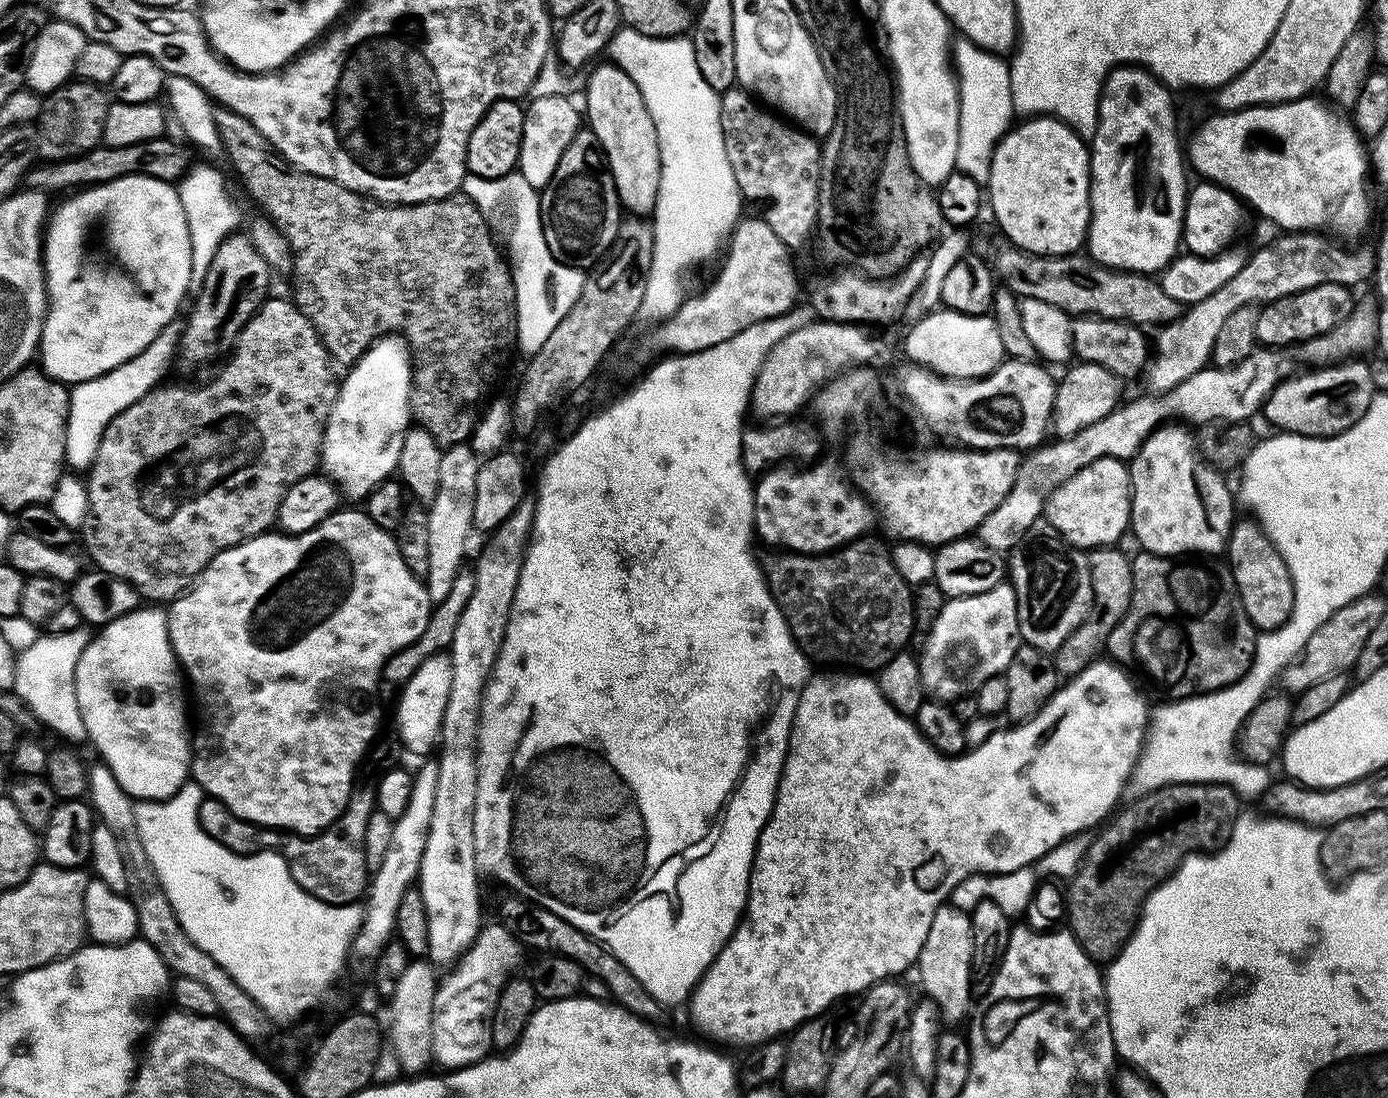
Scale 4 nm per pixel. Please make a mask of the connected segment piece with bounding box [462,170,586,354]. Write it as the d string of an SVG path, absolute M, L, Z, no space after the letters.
M513 170L508 175L493 180L469 174L464 178L462 192L482 210L494 207L496 200L516 200L510 232L515 234L516 244L532 244L532 248L528 248L528 256L520 256L520 272L528 276L528 284L524 284L520 292L524 292L528 300L524 300L524 304L516 304L514 336L528 354L535 354L550 338L550 334L558 330L558 322L566 318L570 306L578 302L578 294L582 294L582 286L586 279L585 273L574 264L563 264L558 258L554 258L550 246L546 246L544 223L542 218L536 220L536 205L540 203L537 199L537 189L532 188L530 182L526 182L526 178L522 178L519 170Z

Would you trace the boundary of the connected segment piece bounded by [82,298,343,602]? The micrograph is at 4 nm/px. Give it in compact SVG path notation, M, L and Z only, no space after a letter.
M268 298L240 329L239 337L234 344L235 350L236 353L229 358L228 365L213 380L208 380L205 384L168 384L165 388L153 387L136 404L119 413L105 430L95 461L87 473L88 504L82 526L84 522L84 540L88 543L88 552L92 555L93 562L96 563L93 565L107 576L127 580L133 584L145 601L175 600L199 577L200 571L223 548L233 548L244 540L264 535L276 524L276 515L286 490L302 477L313 475L319 467L324 427L328 424L330 415L342 394L343 381L339 375L336 377L337 369L334 367L334 361L328 355L328 347L320 341L320 333L312 325L312 321L291 299Z

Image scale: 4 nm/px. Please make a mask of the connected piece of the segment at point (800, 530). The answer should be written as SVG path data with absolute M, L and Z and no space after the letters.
M817 459L807 466L772 466L763 473L761 480L754 484L756 494L756 509L754 518L755 535L760 536L768 544L777 544L777 549L806 552L809 554L823 554L834 548L841 548L851 540L865 535L872 523L878 520L877 513L870 503L869 497L846 478L841 465L832 460Z

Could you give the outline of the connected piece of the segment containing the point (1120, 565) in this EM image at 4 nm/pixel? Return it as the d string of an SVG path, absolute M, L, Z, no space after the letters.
M1103 546L1091 549L1087 553L1090 568L1090 582L1093 584L1092 606L1084 620L1069 637L1062 642L1054 653L1056 671L1061 677L1077 676L1086 666L1101 659L1104 647L1108 644L1108 635L1119 629L1120 622L1132 607L1134 574L1129 553L1119 552L1119 547Z

